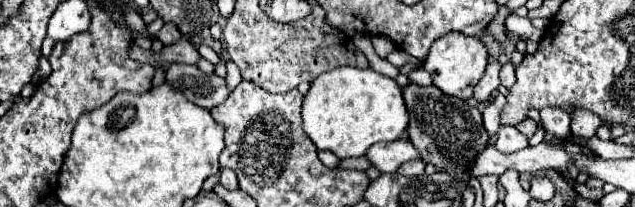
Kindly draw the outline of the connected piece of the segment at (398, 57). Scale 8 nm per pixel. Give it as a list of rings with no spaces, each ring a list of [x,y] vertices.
[[[395,49],[393,53],[389,53],[389,55],[387,55],[387,61],[389,61],[389,63],[393,63],[395,67],[401,67],[401,65],[405,65],[405,63],[411,63],[411,61],[413,61],[413,57],[411,57],[411,55],[407,55],[405,51]]]

